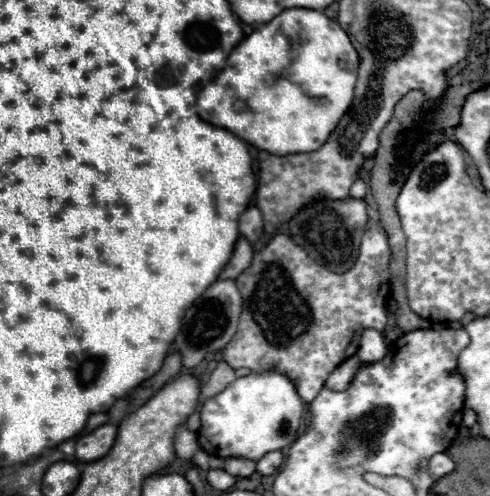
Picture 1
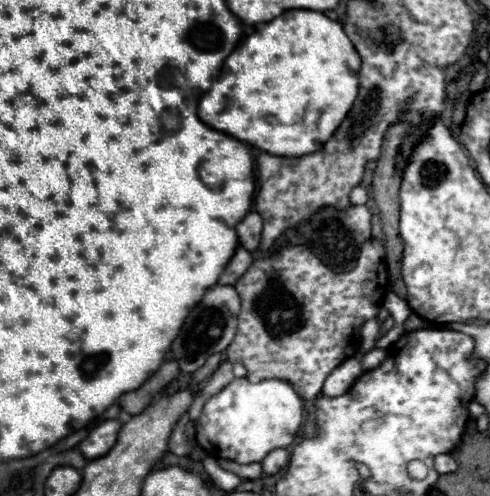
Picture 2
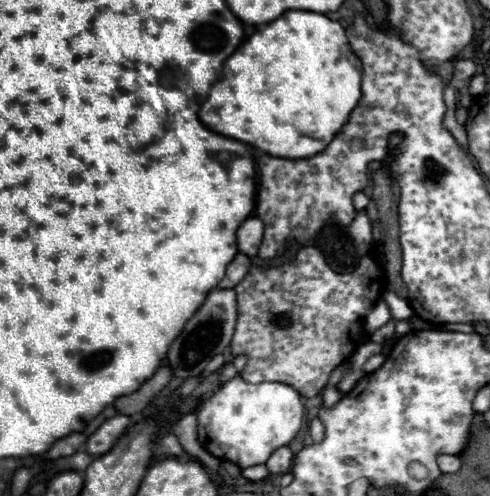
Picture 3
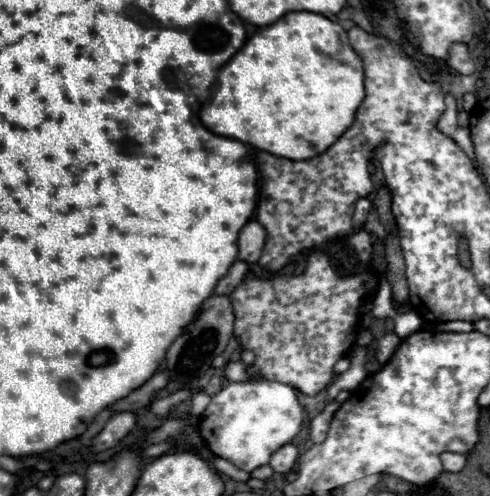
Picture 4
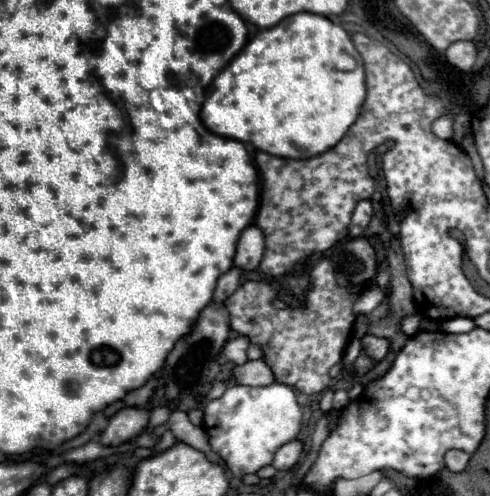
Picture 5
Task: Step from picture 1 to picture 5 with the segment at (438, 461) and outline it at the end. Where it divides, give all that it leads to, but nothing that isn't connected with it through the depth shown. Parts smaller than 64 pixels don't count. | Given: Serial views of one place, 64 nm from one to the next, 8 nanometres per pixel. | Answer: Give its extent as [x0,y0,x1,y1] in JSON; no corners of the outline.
[444,450,470,472]

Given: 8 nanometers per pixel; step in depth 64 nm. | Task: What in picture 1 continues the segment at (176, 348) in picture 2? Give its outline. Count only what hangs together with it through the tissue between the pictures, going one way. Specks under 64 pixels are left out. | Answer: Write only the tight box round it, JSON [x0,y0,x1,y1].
[174,280,242,368]

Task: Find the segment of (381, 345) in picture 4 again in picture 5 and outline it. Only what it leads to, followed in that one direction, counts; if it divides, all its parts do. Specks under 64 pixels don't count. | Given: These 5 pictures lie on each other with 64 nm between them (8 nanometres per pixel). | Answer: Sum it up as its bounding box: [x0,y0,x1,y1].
[362,338,390,362]

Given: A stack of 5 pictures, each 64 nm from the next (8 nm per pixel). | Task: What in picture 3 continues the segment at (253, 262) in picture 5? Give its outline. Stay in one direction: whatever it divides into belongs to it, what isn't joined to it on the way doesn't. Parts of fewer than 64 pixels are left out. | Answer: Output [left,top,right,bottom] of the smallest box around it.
[236,216,264,256]

